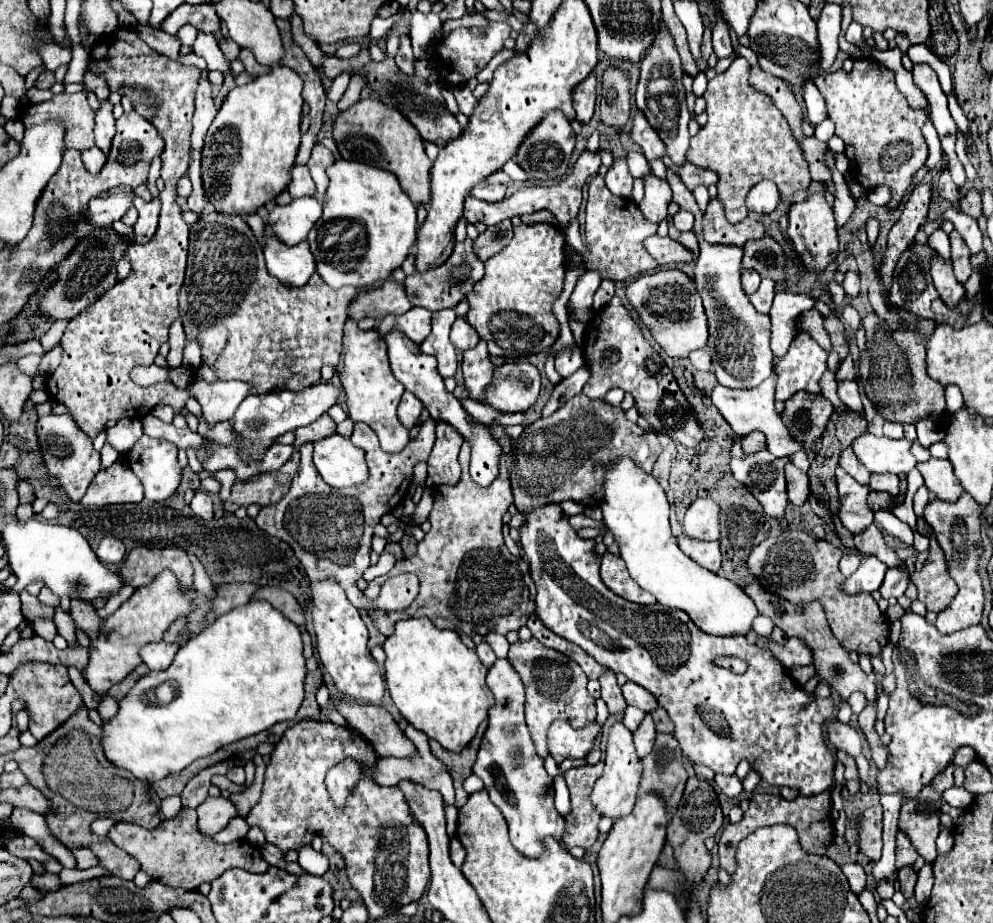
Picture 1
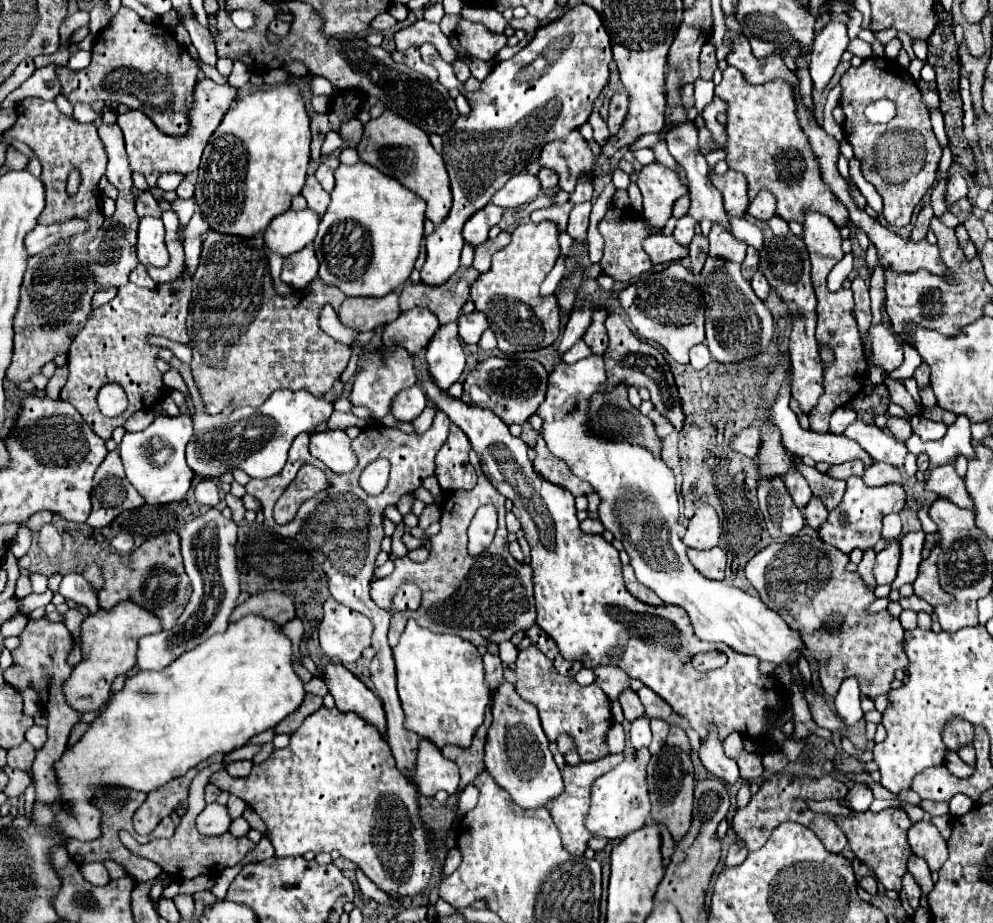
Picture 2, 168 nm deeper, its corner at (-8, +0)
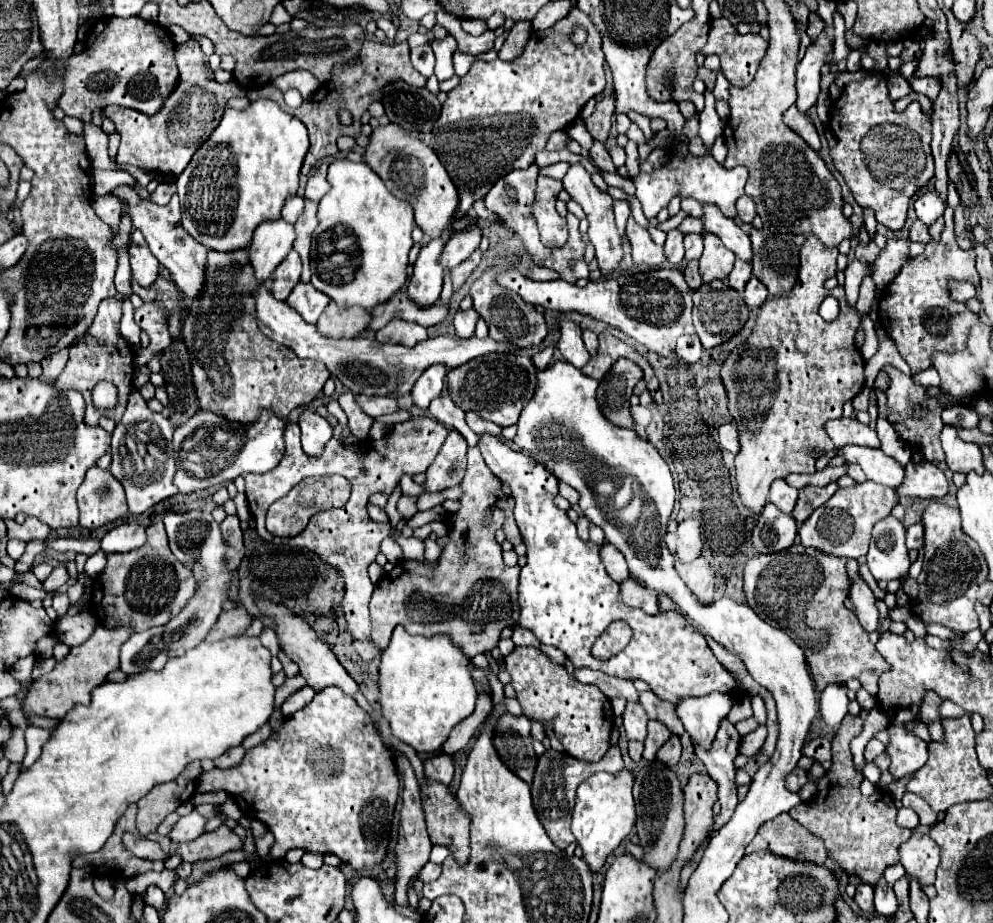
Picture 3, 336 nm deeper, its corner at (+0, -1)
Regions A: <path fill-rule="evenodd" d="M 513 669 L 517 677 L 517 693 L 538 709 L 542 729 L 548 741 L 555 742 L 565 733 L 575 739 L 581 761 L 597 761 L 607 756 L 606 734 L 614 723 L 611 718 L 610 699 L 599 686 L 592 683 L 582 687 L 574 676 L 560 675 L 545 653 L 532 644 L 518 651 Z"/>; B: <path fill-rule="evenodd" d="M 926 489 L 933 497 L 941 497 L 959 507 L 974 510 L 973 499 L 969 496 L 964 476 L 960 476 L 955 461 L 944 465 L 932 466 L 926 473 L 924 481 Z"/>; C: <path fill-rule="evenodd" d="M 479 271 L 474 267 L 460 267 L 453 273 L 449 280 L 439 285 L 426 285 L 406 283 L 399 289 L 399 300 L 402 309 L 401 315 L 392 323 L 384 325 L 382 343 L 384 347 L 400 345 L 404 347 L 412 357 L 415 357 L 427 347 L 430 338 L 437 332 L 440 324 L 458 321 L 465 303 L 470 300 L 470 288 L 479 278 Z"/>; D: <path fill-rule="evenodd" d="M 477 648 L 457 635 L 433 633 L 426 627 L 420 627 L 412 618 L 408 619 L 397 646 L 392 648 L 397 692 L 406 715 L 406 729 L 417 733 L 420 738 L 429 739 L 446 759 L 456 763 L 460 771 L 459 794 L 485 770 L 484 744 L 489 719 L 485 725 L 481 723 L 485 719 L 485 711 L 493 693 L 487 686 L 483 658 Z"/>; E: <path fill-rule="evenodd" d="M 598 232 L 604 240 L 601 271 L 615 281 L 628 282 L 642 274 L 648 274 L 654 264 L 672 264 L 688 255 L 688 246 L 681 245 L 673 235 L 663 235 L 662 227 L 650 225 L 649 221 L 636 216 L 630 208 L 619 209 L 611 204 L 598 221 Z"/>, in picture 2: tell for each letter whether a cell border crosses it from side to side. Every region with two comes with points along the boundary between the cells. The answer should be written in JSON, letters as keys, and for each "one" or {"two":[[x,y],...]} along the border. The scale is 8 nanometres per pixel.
{"A":"one","B":"one","C":{"two":[[402,311],[414,306],[423,306],[430,309],[440,323]]},"D":{"two":[[481,725],[472,736],[467,747],[446,744],[439,749]]},"E":{"two":[[661,234],[653,233],[642,245],[642,249],[654,263]]}}

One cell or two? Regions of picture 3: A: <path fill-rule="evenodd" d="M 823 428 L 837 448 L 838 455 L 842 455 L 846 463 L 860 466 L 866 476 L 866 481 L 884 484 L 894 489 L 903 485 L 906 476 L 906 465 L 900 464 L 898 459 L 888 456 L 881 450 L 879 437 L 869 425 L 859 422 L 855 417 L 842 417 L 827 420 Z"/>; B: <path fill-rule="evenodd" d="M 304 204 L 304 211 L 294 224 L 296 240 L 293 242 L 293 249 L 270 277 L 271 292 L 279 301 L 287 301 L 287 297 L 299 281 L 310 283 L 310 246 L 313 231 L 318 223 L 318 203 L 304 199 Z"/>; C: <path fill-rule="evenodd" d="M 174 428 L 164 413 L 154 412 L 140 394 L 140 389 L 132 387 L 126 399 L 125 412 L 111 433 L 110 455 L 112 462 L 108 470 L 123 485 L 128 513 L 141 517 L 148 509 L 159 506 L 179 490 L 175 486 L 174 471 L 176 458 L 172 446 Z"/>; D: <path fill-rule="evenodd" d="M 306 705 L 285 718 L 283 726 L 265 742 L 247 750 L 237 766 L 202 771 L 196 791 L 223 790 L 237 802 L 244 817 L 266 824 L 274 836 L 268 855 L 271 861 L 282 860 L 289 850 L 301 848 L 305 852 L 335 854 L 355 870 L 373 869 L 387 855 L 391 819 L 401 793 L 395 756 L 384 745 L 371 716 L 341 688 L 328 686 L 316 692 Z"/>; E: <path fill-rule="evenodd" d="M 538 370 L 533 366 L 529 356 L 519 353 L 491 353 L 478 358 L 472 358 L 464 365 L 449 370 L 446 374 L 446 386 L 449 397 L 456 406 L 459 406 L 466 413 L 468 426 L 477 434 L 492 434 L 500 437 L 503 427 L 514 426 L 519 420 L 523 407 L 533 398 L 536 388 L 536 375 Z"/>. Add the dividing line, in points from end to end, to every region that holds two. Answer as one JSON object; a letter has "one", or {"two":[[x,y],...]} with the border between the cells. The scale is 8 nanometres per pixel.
{"A":{"two":[[879,447],[847,444],[837,448]]},"B":{"two":[[291,249],[301,260],[300,280]]},"C":"one","D":"one","E":{"two":[[465,411],[471,409],[483,419],[493,421],[502,427]]}}

